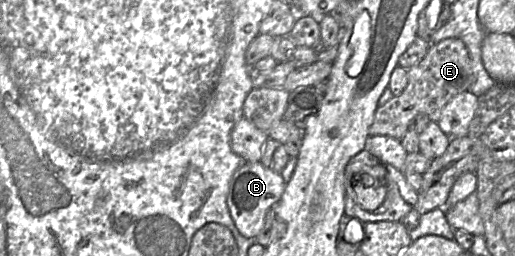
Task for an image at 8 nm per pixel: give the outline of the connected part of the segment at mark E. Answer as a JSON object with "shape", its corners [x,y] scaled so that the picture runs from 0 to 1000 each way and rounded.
{"shape":[[[887,148],[856,156],[839,172],[825,223],[790,273],[790,297],[792,324],[783,359],[732,418],[717,527],[751,527],[777,547],[794,480],[817,441],[829,449],[835,473],[849,477],[860,414],[887,367],[909,352],[918,320],[909,191]]]}

